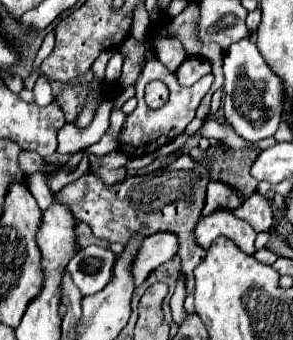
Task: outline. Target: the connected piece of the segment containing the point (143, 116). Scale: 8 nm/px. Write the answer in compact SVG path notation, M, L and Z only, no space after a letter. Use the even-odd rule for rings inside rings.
M157 59L148 60L142 70L140 78L135 82L135 97L138 101L136 110L126 116L126 120L124 120L124 124L122 124L122 130L120 130L120 134L118 134L118 148L120 148L122 152L126 152L128 158L138 158L138 156L152 154L152 152L156 152L160 146L168 144L168 138L170 138L170 142L172 142L176 136L180 136L180 134L184 132L184 128L194 120L194 116L196 116L194 112L196 112L202 96L210 90L210 86L212 86L212 82L214 82L214 76L212 76L212 74L206 74L206 76L202 76L196 84L184 88L184 86L178 84L176 76L168 69L166 70L167 76L164 78L165 70L164 65ZM150 80L162 80L162 82L168 84L168 88L170 88L170 100L168 100L168 104L166 104L164 108L160 108L160 110L150 110L150 108L146 106L146 102L144 102L144 88L146 88L146 84L148 84Z

